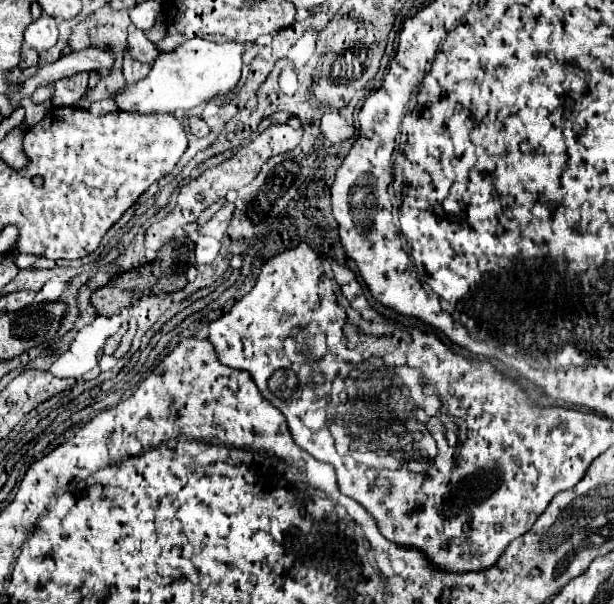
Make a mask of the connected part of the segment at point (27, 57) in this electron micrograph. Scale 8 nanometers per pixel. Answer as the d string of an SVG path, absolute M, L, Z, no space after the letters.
M22 48L22 54L20 54L20 64L18 68L30 68L30 66L36 66L38 64L38 54L32 50L32 48Z

